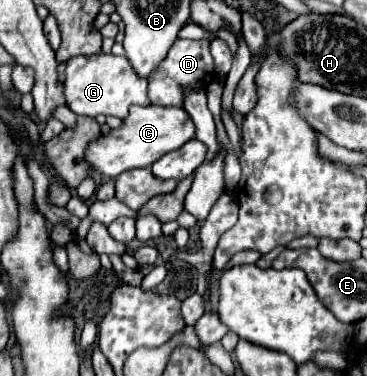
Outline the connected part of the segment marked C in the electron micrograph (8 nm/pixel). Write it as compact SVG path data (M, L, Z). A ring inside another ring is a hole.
M132 106L124 126L110 130L110 136L100 136L88 146L88 162L104 178L116 178L124 170L146 168L164 154L180 148L194 138L192 118L178 106Z

